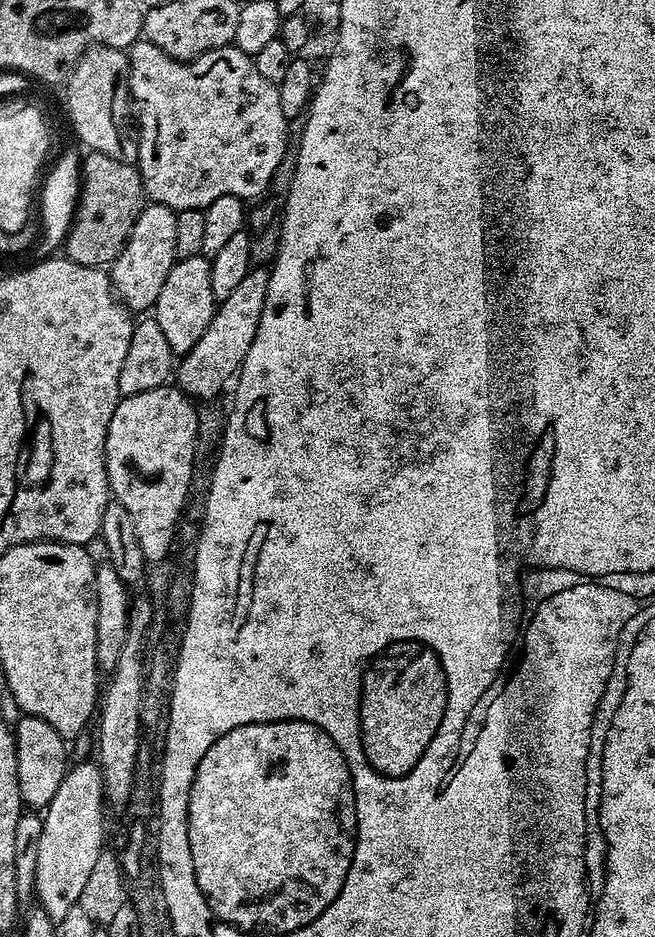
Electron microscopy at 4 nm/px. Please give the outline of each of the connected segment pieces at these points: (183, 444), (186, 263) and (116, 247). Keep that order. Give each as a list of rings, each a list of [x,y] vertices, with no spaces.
[[[165,386],[123,397],[110,418],[104,447],[108,486],[115,500],[126,506],[126,510],[130,510],[130,518],[134,518],[134,530],[138,530],[138,546],[142,546],[145,561],[168,559],[168,553],[172,551],[176,540],[176,527],[182,524],[188,483],[192,481],[196,458],[197,411],[197,405],[179,387]]]
[[[191,256],[185,260],[177,260],[172,265],[170,274],[166,274],[166,282],[162,282],[162,290],[154,305],[154,318],[158,326],[162,326],[162,334],[166,342],[170,342],[173,357],[182,358],[202,338],[210,318],[216,313],[218,301],[212,289],[212,262],[206,256]]]
[[[89,151],[87,155],[82,160],[79,200],[62,252],[67,259],[82,266],[104,268],[119,258],[134,222],[144,208],[144,183],[135,164],[127,164],[101,152]]]

